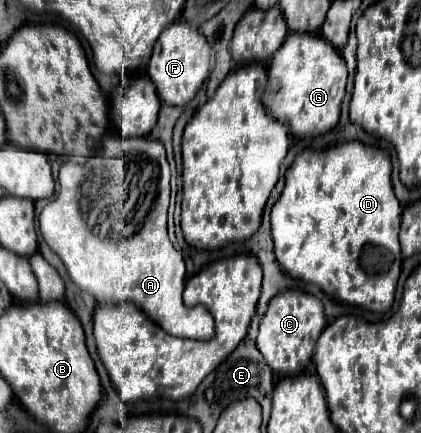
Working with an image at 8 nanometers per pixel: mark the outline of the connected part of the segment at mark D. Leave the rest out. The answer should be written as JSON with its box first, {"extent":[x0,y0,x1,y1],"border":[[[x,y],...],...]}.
{"extent":[272,141,402,311],"border":[[[360,141],[338,143],[330,149],[304,149],[286,171],[284,191],[272,211],[274,253],[282,269],[298,279],[316,283],[334,299],[370,311],[388,311],[394,303],[402,253],[398,243],[402,207],[392,191],[390,155]]]}

